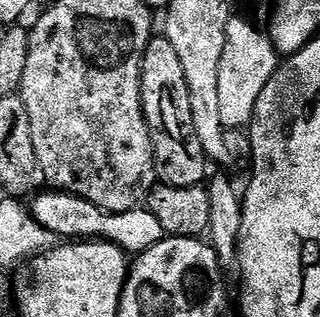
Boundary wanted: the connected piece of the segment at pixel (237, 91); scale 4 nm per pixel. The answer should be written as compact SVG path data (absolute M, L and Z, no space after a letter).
M233 18L226 26L226 48L222 50L222 66L218 66L218 99L225 129L251 125L254 106L258 106L258 98L277 67L278 53L267 31L259 32L250 21Z

